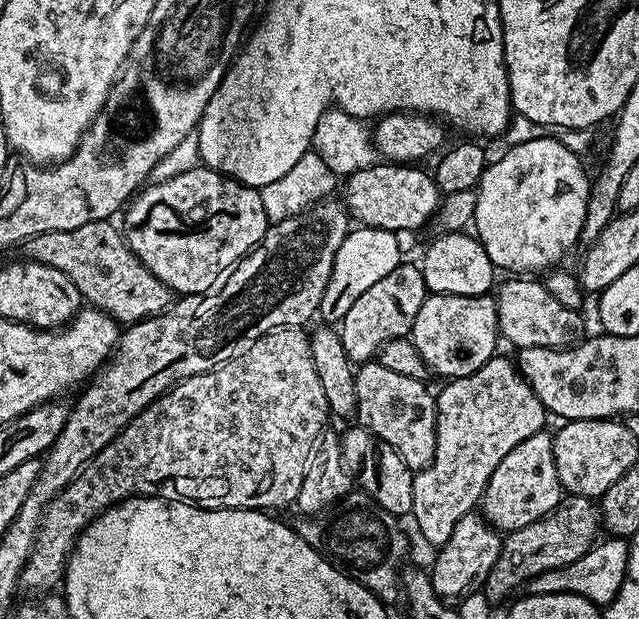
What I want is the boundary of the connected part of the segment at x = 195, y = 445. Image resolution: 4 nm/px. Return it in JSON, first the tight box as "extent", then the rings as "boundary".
{"extent":[19,327,330,594],"boundary":[[[303,327],[275,328],[272,332],[268,332],[262,338],[249,344],[247,350],[238,358],[234,358],[209,372],[181,380],[179,384],[168,389],[164,395],[159,396],[154,403],[140,411],[89,464],[85,464],[80,473],[53,498],[50,506],[46,506],[46,510],[42,514],[42,522],[38,526],[36,541],[30,550],[28,561],[24,563],[19,587],[23,591],[25,588],[26,591],[32,592],[28,594],[48,594],[59,589],[64,579],[64,567],[68,564],[68,556],[72,553],[77,538],[84,533],[84,527],[90,522],[94,522],[94,518],[98,518],[107,508],[111,508],[113,504],[121,504],[130,496],[161,496],[167,500],[195,502],[201,508],[276,510],[272,508],[284,508],[287,504],[288,507],[295,505],[298,490],[302,490],[302,478],[308,469],[308,459],[312,457],[312,449],[325,431],[326,425],[324,423],[330,420],[326,393],[322,390],[322,382],[318,382],[318,370],[314,370],[314,358],[310,358],[309,333],[304,331]]]}

